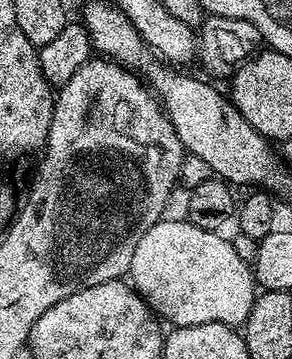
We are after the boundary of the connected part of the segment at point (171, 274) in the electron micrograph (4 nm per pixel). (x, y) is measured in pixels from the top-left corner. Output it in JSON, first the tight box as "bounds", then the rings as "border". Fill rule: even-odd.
{"bounds":[128,217,255,329],"border":[[[163,217],[155,225],[151,225],[151,229],[143,233],[143,237],[139,237],[139,245],[135,245],[135,253],[131,256],[128,282],[154,312],[173,327],[225,323],[234,329],[240,328],[247,321],[255,298],[252,266],[245,263],[239,253],[235,253],[232,242],[228,238],[224,239],[221,236],[223,234],[199,228],[185,217],[169,218]]]}

